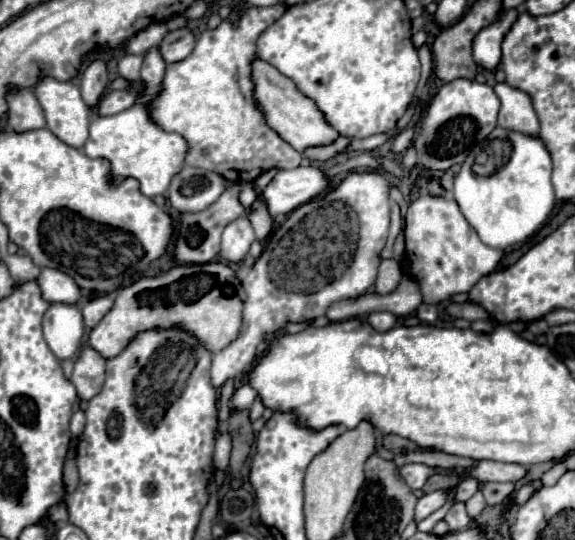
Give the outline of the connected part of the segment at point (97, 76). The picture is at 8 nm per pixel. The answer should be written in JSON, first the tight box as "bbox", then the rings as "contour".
{"bbox":[80,59,108,107],"contour":[[[94,59],[94,61],[82,71],[82,79],[80,79],[80,93],[82,93],[82,99],[86,101],[88,107],[96,107],[96,103],[100,101],[106,85],[108,85],[106,61]]]}

